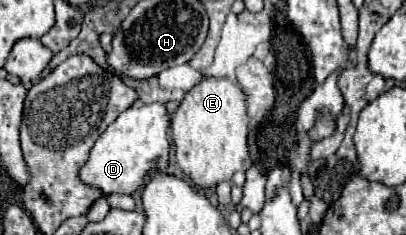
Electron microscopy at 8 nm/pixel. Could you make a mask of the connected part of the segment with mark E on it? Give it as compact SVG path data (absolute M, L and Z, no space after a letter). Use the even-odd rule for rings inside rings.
M223 77L201 81L187 91L181 107L173 113L171 137L179 167L199 189L211 189L221 181L231 181L235 171L247 171L253 163L247 149L247 127L247 97L239 83Z

